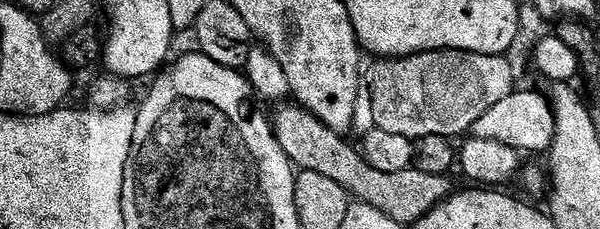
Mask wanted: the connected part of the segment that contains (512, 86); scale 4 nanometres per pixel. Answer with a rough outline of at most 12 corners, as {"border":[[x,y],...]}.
{"border":[[503,56],[379,58],[375,127],[459,138],[517,88]]}

